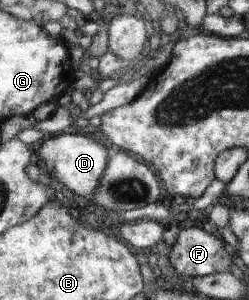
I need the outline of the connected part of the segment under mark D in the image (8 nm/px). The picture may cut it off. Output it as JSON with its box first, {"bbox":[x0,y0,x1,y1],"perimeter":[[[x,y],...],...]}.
{"bbox":[37,134,110,199],"perimeter":[[[59,134],[45,139],[37,153],[44,169],[53,178],[62,181],[70,189],[72,197],[95,199],[95,189],[99,187],[99,181],[105,175],[110,160],[110,152],[104,147],[104,143],[98,143],[98,138],[80,134]]]}

